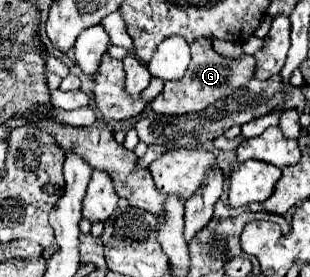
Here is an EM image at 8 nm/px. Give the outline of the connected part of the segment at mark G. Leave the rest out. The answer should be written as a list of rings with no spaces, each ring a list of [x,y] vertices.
[[[205,39],[191,43],[191,65],[183,79],[179,81],[165,81],[163,91],[153,99],[151,109],[159,115],[185,115],[185,113],[199,113],[207,109],[221,97],[229,97],[229,93],[245,87],[253,79],[255,57],[243,53],[239,59],[227,59],[219,55],[213,45]]]

